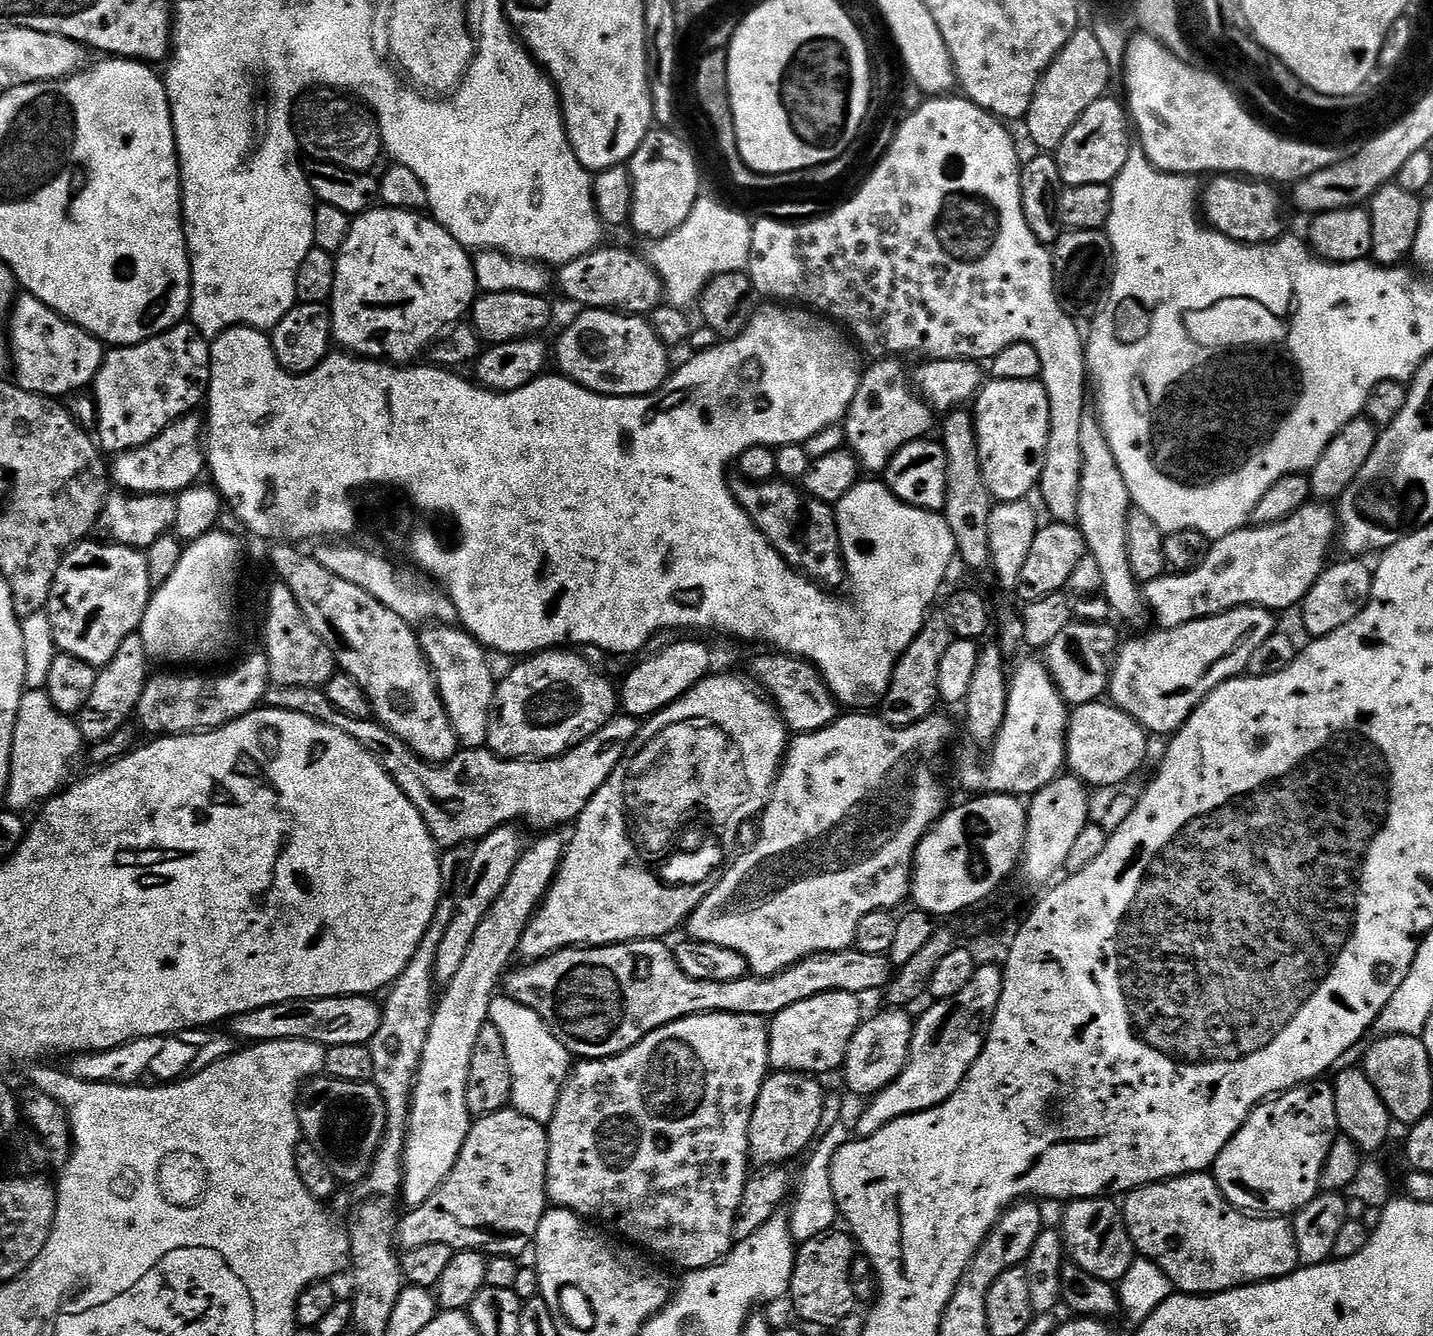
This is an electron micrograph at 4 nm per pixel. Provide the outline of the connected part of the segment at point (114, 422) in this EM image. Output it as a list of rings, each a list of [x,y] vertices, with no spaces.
[[[181,322],[174,325],[170,330],[166,330],[162,334],[158,334],[154,338],[150,338],[141,344],[134,344],[131,346],[116,346],[105,355],[102,366],[98,370],[95,380],[90,385],[91,395],[94,397],[96,406],[96,422],[94,425],[95,431],[100,431],[98,435],[98,444],[105,453],[119,454],[122,452],[129,452],[138,446],[146,446],[146,442],[150,442],[154,438],[158,438],[158,434],[162,434],[162,430],[166,430],[175,422],[184,416],[195,413],[196,407],[205,403],[208,394],[208,383],[212,377],[212,349],[210,347],[209,337],[203,336],[198,329],[191,324],[191,322]]]

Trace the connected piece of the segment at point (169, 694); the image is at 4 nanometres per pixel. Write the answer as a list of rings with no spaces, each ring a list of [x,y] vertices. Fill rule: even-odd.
[[[260,650],[221,676],[175,676],[172,672],[175,671],[164,670],[161,676],[149,675],[140,705],[134,713],[135,719],[140,719],[139,727],[152,732],[148,734],[156,738],[185,736],[188,732],[209,732],[211,728],[221,728],[261,707],[270,687],[268,663]]]

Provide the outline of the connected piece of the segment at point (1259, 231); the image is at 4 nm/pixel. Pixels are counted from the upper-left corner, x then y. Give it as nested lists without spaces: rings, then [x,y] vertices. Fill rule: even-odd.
[[[1220,174],[1209,180],[1212,181],[1205,188],[1203,185],[1202,195],[1198,200],[1207,227],[1221,232],[1227,240],[1239,244],[1272,244],[1285,235],[1284,204],[1280,201],[1279,194],[1275,192],[1277,189],[1271,183],[1255,178],[1241,178],[1236,174]]]

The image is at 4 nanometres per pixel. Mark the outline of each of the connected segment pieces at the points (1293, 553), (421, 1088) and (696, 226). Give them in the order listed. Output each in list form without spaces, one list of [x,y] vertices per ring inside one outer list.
[[[1309,502],[1300,507],[1290,518],[1273,524],[1257,524],[1239,528],[1215,541],[1209,547],[1206,558],[1192,572],[1162,575],[1146,585],[1146,604],[1156,611],[1156,620],[1161,629],[1177,628],[1186,622],[1201,620],[1207,616],[1217,616],[1231,608],[1292,608],[1304,599],[1314,586],[1314,582],[1324,572],[1329,559],[1328,550],[1338,536],[1337,513],[1327,503]]]
[[[560,834],[541,835],[544,836],[541,840],[521,851],[514,874],[510,874],[502,894],[494,898],[494,906],[486,910],[486,918],[482,918],[470,941],[470,951],[458,974],[454,974],[439,993],[430,1034],[426,1038],[426,1050],[422,1050],[416,1086],[412,1089],[412,1112],[408,1115],[402,1200],[405,1205],[408,1203],[409,1209],[426,1202],[430,1194],[440,1189],[444,1179],[454,1170],[454,1162],[458,1162],[458,1154],[466,1142],[466,1134],[472,1129],[473,1117],[466,1106],[470,1054],[474,1054],[478,1030],[488,1023],[490,1002],[513,963],[512,955],[515,957],[519,953],[520,939],[526,926],[548,895],[556,872],[562,867],[566,840],[556,835]]]
[[[697,200],[690,218],[666,238],[655,241],[646,252],[646,259],[664,283],[667,303],[673,308],[688,310],[699,301],[700,294],[716,276],[743,272],[750,258],[750,234],[753,221],[716,200]]]

